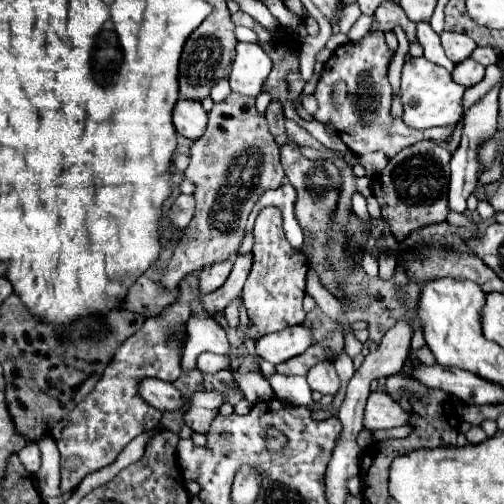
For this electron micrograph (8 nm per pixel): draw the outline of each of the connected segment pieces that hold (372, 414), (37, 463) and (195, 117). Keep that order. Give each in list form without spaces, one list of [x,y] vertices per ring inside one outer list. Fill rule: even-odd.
[[[372,392],[366,406],[364,426],[368,430],[390,430],[396,426],[406,426],[410,414],[400,408],[398,402],[392,400],[386,392]]]
[[[30,442],[26,448],[18,452],[18,458],[28,473],[34,474],[41,466],[41,452],[35,443]]]
[[[178,100],[174,108],[176,132],[188,140],[198,140],[206,132],[206,112],[200,102]]]

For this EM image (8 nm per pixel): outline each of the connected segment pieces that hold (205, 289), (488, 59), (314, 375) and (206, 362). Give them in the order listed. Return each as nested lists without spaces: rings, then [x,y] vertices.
[[[230,260],[202,268],[202,270],[198,272],[200,292],[202,292],[202,294],[210,294],[210,292],[218,290],[218,288],[226,282],[226,278],[230,276],[230,270],[232,270],[232,262],[230,262]]]
[[[476,48],[470,58],[474,58],[476,62],[480,62],[482,66],[488,66],[488,64],[496,64],[498,62],[498,56],[490,48]]]
[[[328,360],[316,364],[316,366],[310,370],[308,384],[310,384],[312,390],[316,390],[316,392],[320,392],[320,394],[336,396],[338,390],[340,390],[340,380],[338,380],[338,374],[336,374],[336,370],[334,370],[334,364],[328,362]]]
[[[200,354],[196,368],[202,374],[216,374],[220,370],[230,370],[230,358],[216,356],[216,354]]]

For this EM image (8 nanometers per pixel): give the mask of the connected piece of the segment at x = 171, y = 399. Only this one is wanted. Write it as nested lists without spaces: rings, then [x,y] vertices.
[[[146,378],[138,384],[140,396],[150,404],[156,406],[158,410],[180,410],[186,406],[186,398],[174,388],[170,382],[162,382],[156,378]]]

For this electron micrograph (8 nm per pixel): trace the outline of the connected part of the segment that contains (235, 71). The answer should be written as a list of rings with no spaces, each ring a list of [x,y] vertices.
[[[238,42],[236,58],[232,62],[232,72],[230,72],[230,86],[234,92],[256,98],[262,92],[262,86],[270,70],[272,70],[272,60],[258,44]]]

